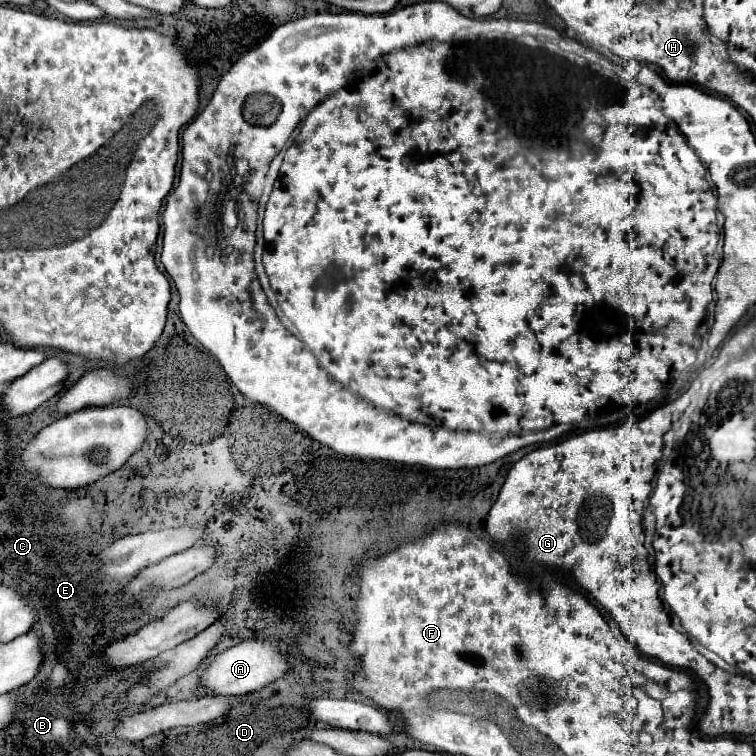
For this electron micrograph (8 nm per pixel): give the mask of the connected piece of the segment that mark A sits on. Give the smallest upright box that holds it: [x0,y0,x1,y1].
[198,640,286,694]

